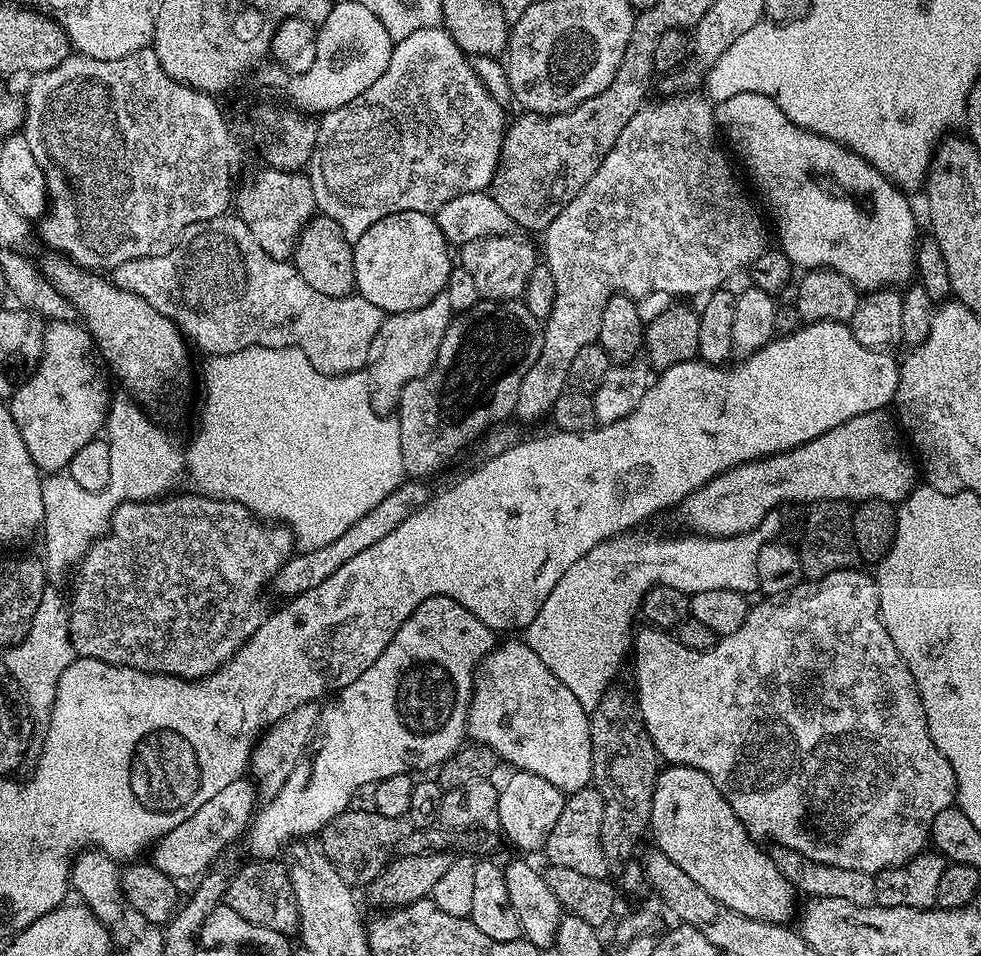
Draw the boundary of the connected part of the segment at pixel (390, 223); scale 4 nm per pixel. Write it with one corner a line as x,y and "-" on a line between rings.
399,212
374,222
362,238
354,241
352,253
356,292
386,314
426,306
447,289
454,267
453,249
438,230
435,215
427,212

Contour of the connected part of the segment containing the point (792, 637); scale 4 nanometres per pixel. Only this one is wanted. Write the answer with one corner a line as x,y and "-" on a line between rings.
855,567
843,568
817,580
801,582
793,592
765,599
765,604
753,603
748,609
746,622
742,622
736,632
719,637
710,650
690,650
678,643
675,635
655,626
644,626
636,636
636,644
634,640
634,700
654,742
657,757
661,761
668,760
664,762
669,765
685,764
708,775
753,838
765,836
780,844
776,846
781,849
797,852
819,864
875,874
886,868
896,868
929,847
935,816
956,804
956,779
950,762
940,753
938,746
934,746
934,738
930,738
926,710
922,706
914,674
910,674
910,666
906,666
902,654
898,654
898,646
894,646
894,638
890,638
882,622
876,581
869,573
867,576
856,571

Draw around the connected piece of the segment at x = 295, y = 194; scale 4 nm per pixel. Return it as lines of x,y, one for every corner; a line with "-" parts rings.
269,167
263,171
253,178
249,188
235,193
234,212
246,222
250,234
254,234
254,242
258,242
270,258
291,261
302,230
318,212
314,190
303,171
283,172

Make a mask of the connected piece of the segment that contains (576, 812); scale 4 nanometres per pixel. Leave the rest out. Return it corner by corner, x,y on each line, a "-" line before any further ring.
594,786
567,793
562,814
558,814
558,822
554,822
554,830
550,830
542,852
548,855
549,865
566,866
577,874
599,880
609,875
610,865
602,850
602,794

